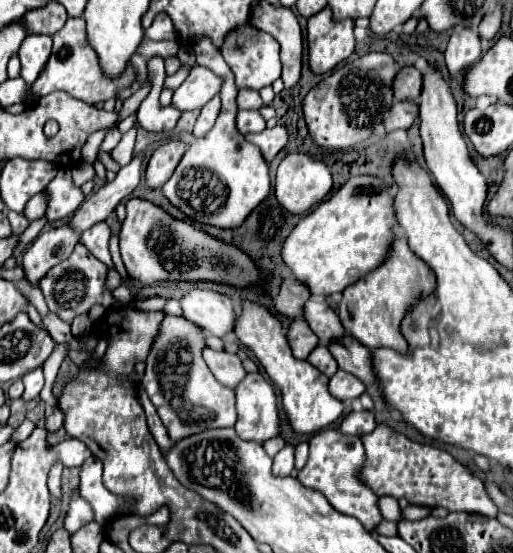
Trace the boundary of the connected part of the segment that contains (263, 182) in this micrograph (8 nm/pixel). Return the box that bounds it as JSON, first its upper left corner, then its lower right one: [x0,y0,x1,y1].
[162,36,270,228]

